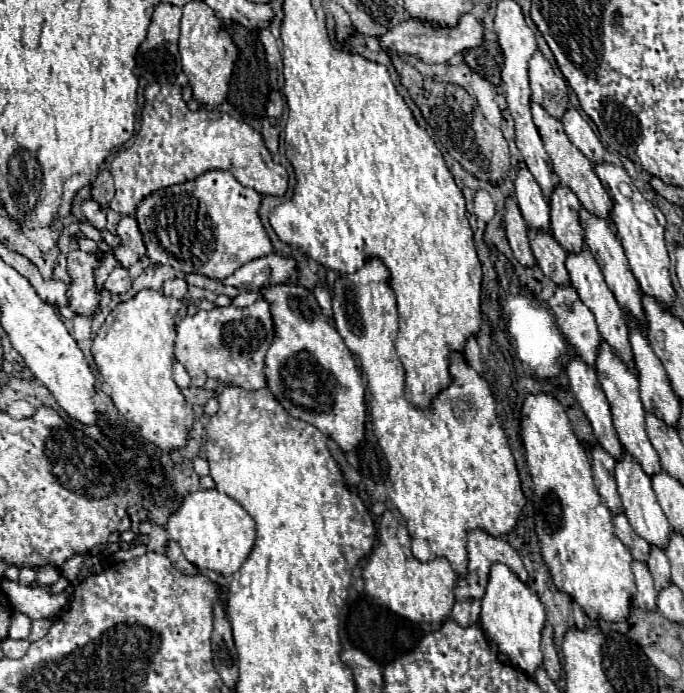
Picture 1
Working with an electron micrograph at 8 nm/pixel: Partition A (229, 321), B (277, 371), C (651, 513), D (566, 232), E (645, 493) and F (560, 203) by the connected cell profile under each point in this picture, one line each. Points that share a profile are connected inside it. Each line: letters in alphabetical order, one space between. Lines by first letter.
A
B
C E
D F

